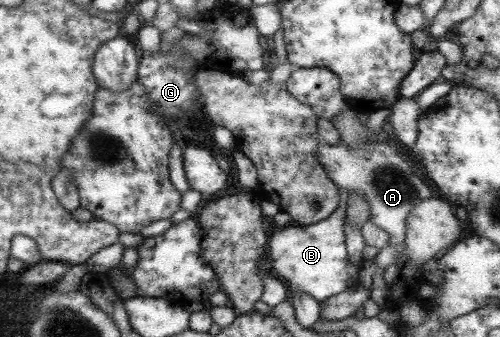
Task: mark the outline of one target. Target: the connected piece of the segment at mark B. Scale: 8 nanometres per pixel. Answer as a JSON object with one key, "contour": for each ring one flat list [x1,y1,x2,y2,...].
{"contour":[[339,189,339,195,338,208,324,220,307,225,286,224,282,230,274,232,267,242,272,273,286,283,288,291,304,292,320,304,326,298,359,284,361,265,350,264,344,244,347,193]]}

